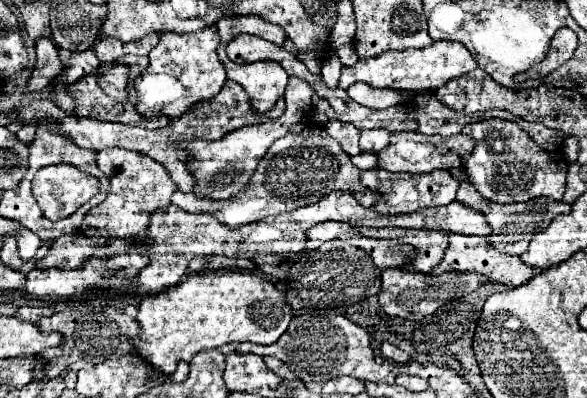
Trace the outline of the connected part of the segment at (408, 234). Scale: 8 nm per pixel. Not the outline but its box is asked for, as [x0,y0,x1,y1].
[358,228,448,274]

